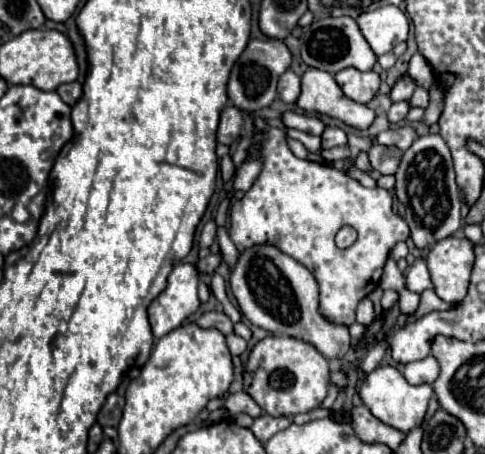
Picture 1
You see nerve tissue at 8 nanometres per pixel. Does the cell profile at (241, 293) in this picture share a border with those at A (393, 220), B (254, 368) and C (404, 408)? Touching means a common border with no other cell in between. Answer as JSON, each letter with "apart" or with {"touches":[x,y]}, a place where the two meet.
{"A":{"touches":[308,269]},"B":{"touches":[304,341]},"C":"apart"}

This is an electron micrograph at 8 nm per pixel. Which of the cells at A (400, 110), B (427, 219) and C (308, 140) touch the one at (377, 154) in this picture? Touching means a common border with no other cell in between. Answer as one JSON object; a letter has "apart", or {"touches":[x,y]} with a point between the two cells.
{"A":"apart","B":{"touches":[399,163]},"C":"apart"}

